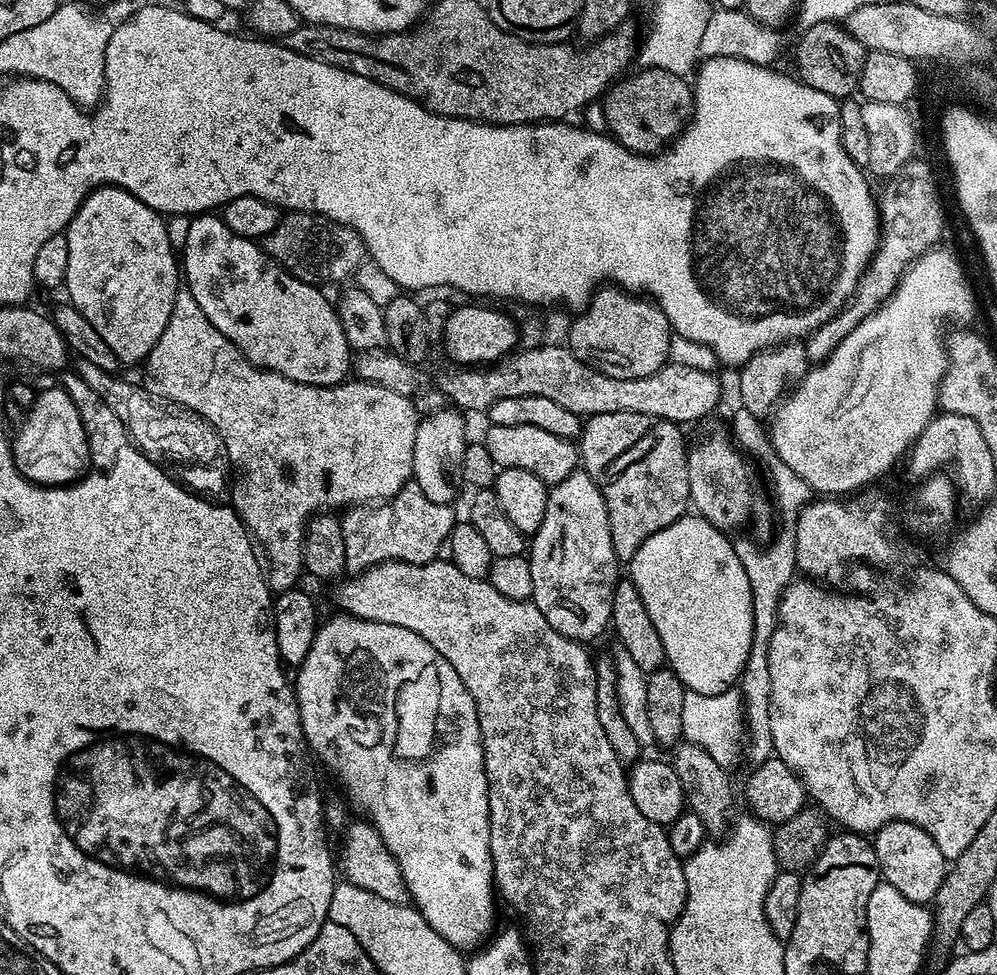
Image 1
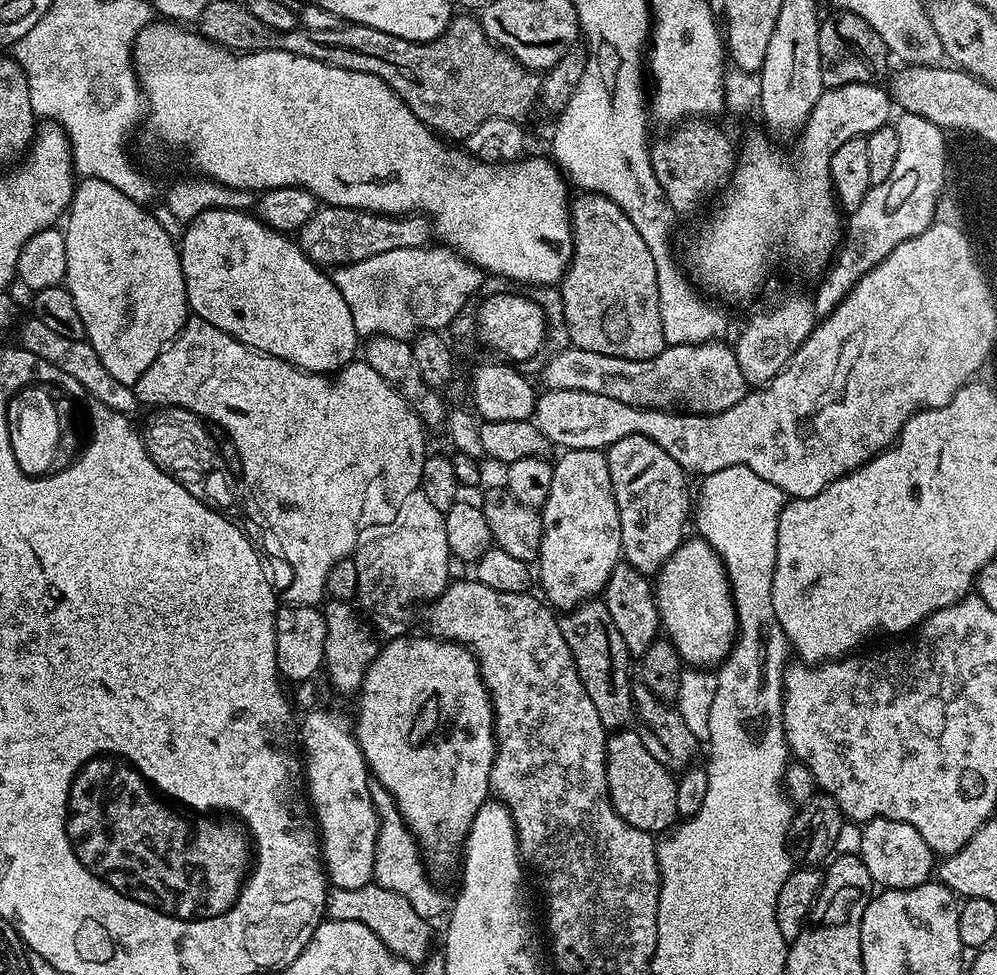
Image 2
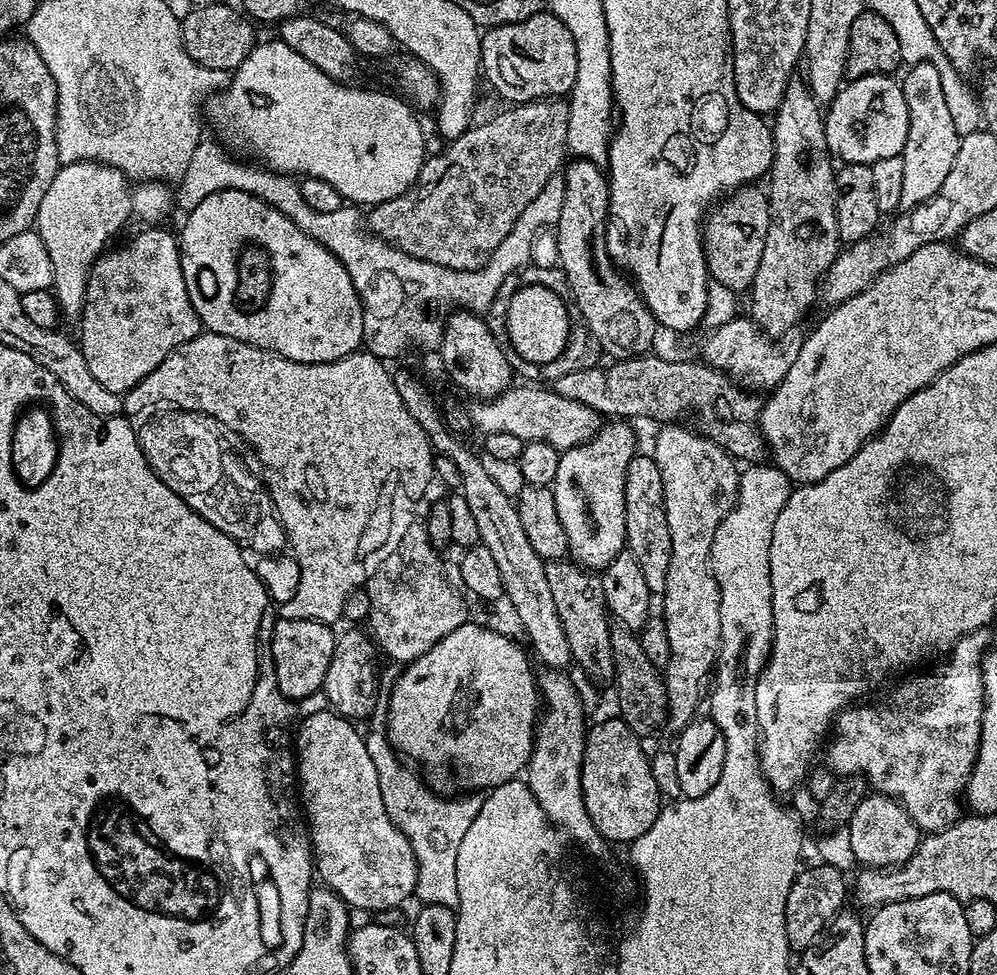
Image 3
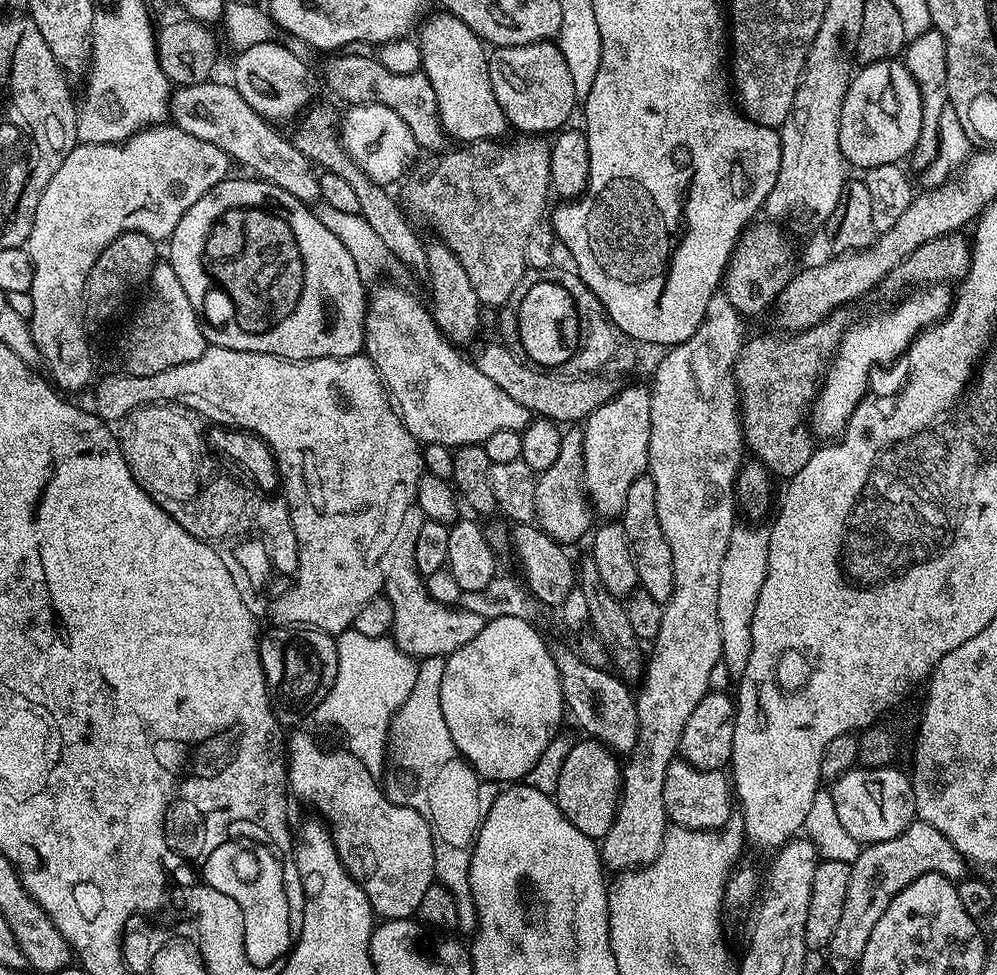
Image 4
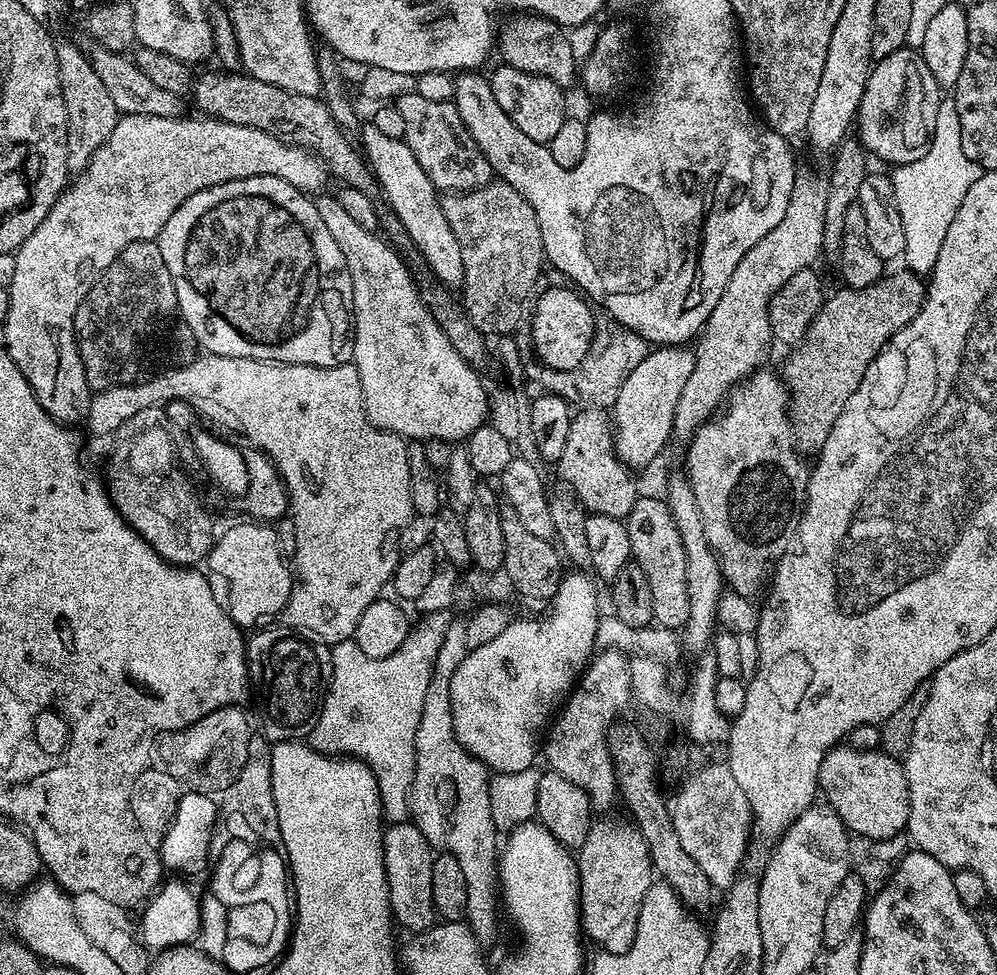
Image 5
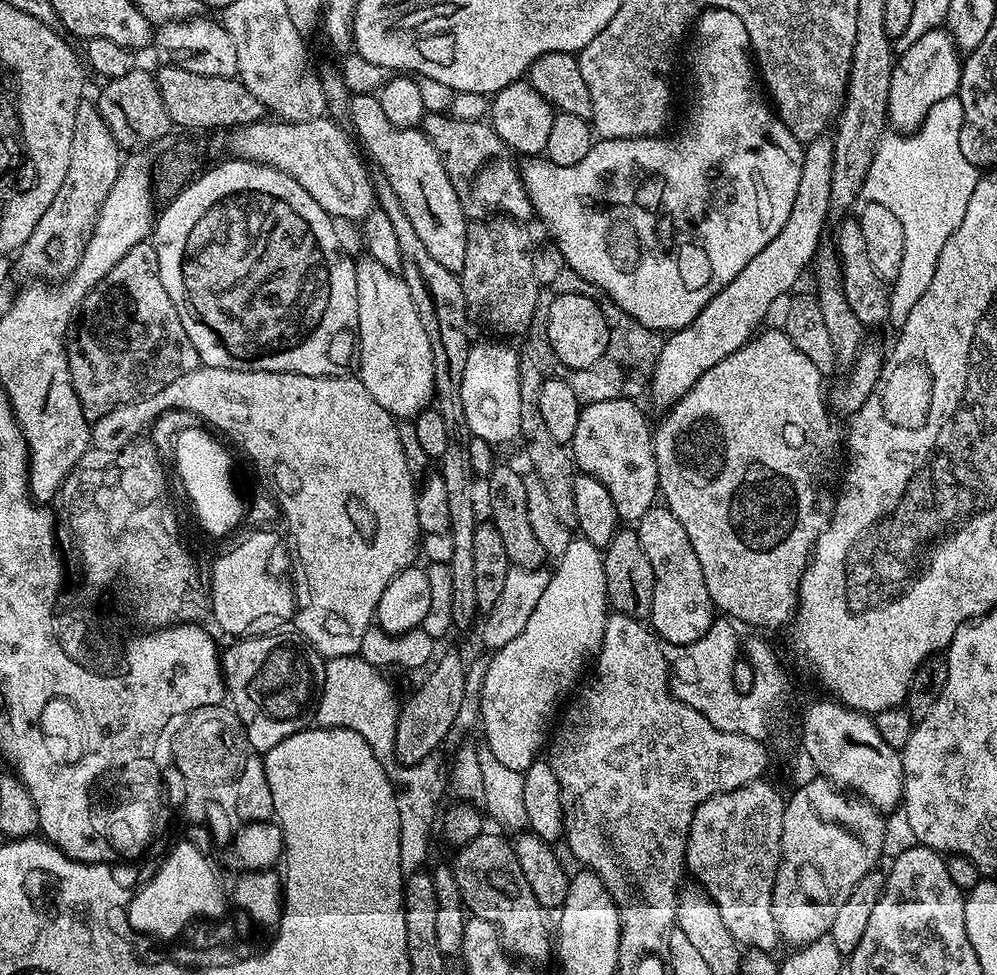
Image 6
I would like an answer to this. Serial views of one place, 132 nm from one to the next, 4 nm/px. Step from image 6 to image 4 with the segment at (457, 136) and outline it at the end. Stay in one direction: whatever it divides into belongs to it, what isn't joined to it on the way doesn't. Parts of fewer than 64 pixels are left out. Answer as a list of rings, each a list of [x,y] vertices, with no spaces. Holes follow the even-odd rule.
[[[332,54],[327,57],[328,60],[324,64],[324,80],[328,83],[328,88],[340,100],[349,100],[349,105],[357,104],[381,104],[390,110],[394,110],[394,114],[398,114],[398,118],[402,118],[402,122],[406,122],[406,126],[410,126],[410,134],[414,134],[414,142],[417,149],[423,150],[428,154],[440,154],[445,151],[446,137],[444,135],[444,127],[440,121],[438,114],[438,102],[434,94],[434,86],[430,86],[430,78],[423,72],[411,72],[410,74],[390,74],[390,70],[386,70],[386,66],[382,66],[382,62],[375,55],[372,56],[344,56],[348,54]]]

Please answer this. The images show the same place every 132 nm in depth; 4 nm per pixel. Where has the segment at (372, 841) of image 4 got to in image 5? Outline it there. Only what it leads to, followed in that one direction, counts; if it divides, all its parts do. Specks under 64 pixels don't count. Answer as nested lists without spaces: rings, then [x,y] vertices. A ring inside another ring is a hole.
[[[415,823],[391,825],[384,834],[384,869],[388,879],[390,906],[397,925],[409,933],[425,932],[437,923],[438,915],[431,894],[431,866],[434,849]]]

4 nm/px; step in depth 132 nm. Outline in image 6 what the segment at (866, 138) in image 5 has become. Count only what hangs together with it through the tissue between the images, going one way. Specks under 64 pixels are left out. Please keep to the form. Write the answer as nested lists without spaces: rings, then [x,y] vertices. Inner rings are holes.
[[[943,27],[922,33],[895,61],[888,90],[887,123],[904,134],[915,132],[936,102],[959,93],[961,67],[961,53]]]

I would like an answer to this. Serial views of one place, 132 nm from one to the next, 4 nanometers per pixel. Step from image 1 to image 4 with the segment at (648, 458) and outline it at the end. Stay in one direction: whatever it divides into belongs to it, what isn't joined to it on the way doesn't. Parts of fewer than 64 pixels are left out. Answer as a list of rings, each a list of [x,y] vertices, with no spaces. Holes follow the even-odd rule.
[[[645,474],[630,482],[622,523],[634,554],[634,567],[638,569],[639,591],[650,594],[661,606],[667,604],[674,590],[674,558],[670,558],[670,545],[662,534],[662,526],[658,526],[658,490],[654,490],[651,475]]]

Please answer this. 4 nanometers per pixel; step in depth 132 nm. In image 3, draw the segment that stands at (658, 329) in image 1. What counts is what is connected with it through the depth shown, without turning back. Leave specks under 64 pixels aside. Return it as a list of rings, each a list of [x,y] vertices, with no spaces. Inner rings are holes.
[[[573,159],[563,169],[564,197],[562,210],[554,229],[559,268],[566,274],[572,291],[571,303],[580,311],[579,319],[588,327],[589,337],[616,360],[643,356],[649,351],[658,325],[652,311],[644,304],[633,281],[612,269],[604,252],[592,239],[604,236],[608,224],[608,178],[605,171],[590,160]]]

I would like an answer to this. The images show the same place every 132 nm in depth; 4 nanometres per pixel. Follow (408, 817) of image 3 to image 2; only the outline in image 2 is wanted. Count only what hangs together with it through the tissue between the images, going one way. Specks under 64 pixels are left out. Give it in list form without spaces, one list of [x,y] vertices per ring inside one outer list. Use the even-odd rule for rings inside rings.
[[[375,778],[369,779],[368,785],[370,802],[374,802],[374,810],[378,814],[378,842],[372,879],[378,886],[394,890],[394,894],[402,894],[402,898],[406,898],[406,902],[410,902],[410,906],[414,906],[414,911],[422,914],[424,920],[436,922],[440,915],[443,917],[449,911],[450,896],[428,877],[429,869],[426,867],[422,849],[408,829],[408,823],[402,818],[396,799],[392,797],[390,790],[386,790],[386,786],[382,786],[382,782],[378,782]]]

